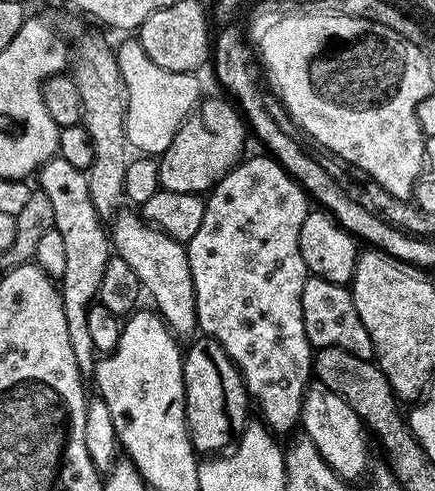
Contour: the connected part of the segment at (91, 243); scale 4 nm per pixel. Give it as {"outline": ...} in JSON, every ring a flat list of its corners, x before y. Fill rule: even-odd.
{"outline":[[58,156,50,158,37,172,38,189,49,196,53,207,55,229,65,239,65,272,61,279,61,293,65,308,65,324,69,324,70,340,77,350,85,344,85,316,99,297,101,276,105,276,105,264,113,257,113,247,108,227,93,208,89,197,89,180,84,171]]}

